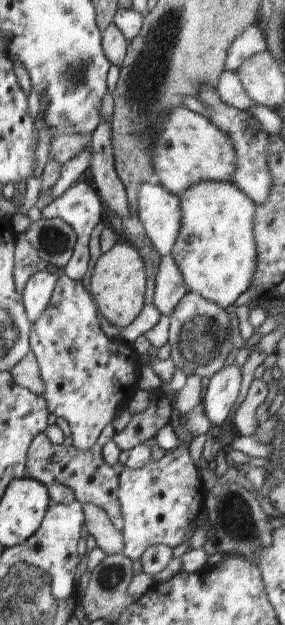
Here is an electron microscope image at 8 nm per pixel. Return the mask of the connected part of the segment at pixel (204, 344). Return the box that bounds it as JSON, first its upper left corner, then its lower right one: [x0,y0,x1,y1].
[168,292,234,378]

